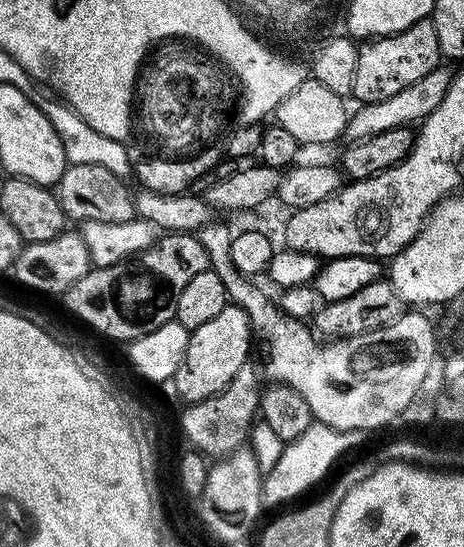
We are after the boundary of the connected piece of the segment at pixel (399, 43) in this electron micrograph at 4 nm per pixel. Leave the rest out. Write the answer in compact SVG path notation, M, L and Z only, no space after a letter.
M432 18L420 19L415 25L394 35L382 35L365 41L357 48L359 65L355 65L355 85L352 98L364 105L375 101L387 101L395 93L403 93L415 81L427 77L427 73L438 70L443 56L439 49L439 33L435 33Z

